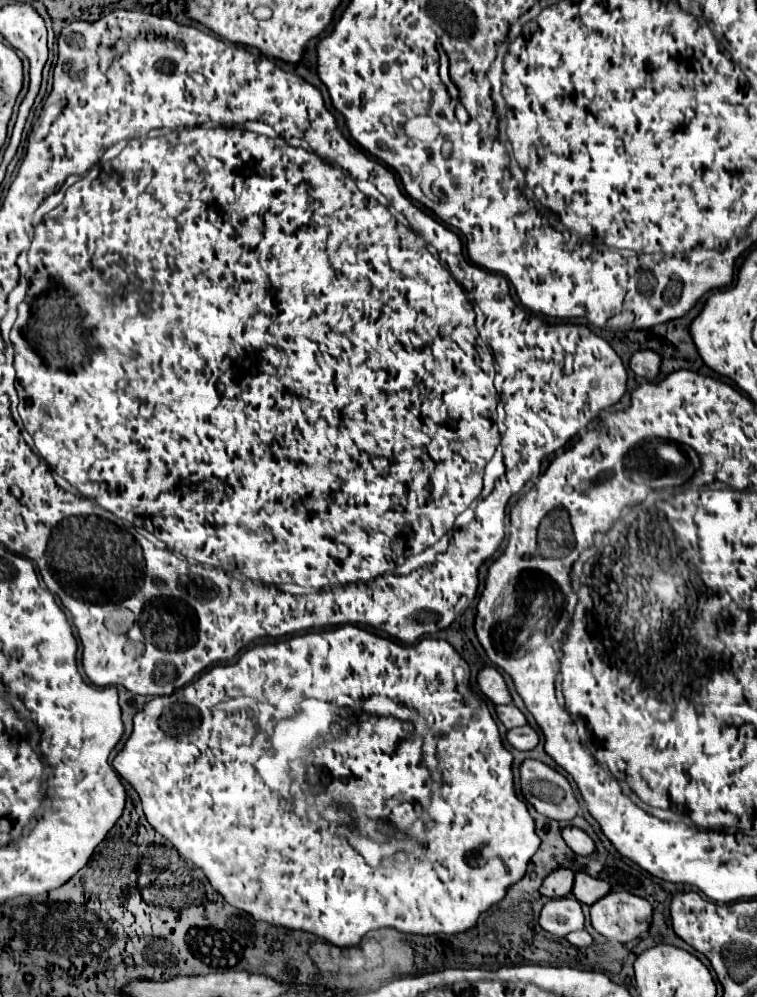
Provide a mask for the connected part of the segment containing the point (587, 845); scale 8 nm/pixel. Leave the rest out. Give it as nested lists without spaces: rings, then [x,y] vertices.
[[[566,826],[562,830],[562,838],[566,840],[566,844],[576,852],[576,854],[582,854],[582,856],[590,856],[596,852],[596,842],[580,828],[576,826]]]

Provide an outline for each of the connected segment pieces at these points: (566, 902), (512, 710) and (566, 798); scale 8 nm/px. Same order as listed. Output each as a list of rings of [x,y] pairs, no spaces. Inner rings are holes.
[[[576,898],[548,900],[540,912],[540,926],[554,936],[566,936],[574,930],[582,930],[584,912],[580,902]]]
[[[508,704],[508,706],[496,706],[496,714],[498,718],[502,720],[502,724],[510,730],[510,728],[516,728],[516,726],[524,726],[528,724],[526,716],[514,706],[514,704]]]
[[[524,760],[520,768],[520,786],[528,802],[552,820],[574,820],[580,802],[566,776],[540,760]]]

